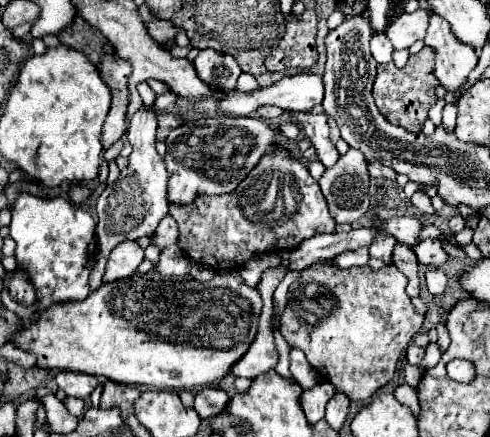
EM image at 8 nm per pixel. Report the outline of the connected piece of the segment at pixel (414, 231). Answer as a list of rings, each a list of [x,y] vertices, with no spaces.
[[[392,217],[384,223],[382,229],[388,231],[390,235],[394,235],[398,243],[408,245],[408,247],[416,247],[418,239],[420,239],[422,223],[416,217]]]

